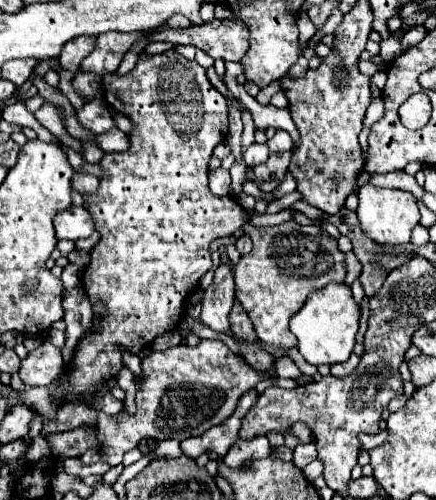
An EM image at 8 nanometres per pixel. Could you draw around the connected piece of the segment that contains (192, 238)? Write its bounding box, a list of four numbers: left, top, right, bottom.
[57,50,247,402]

